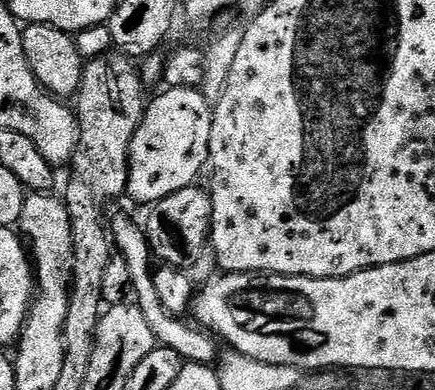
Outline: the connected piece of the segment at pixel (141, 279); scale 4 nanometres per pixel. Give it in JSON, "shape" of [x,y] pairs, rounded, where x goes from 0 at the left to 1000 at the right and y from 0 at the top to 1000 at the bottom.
{"shape":[[[274,546],[253,559],[251,595],[262,636],[269,641],[271,656],[287,664],[287,674],[297,674],[297,710],[301,715],[303,754],[310,764],[310,779],[317,785],[329,808],[333,808],[336,828],[352,846],[352,859],[363,882],[391,890],[393,897],[407,900],[428,928],[441,933],[492,933],[501,923],[503,887],[501,877],[469,846],[451,836],[434,838],[425,833],[425,823],[395,810],[393,803],[379,797],[377,779],[363,764],[359,726],[352,703],[352,651],[347,626],[338,621],[338,603],[326,574],[320,577],[301,556]]]}

